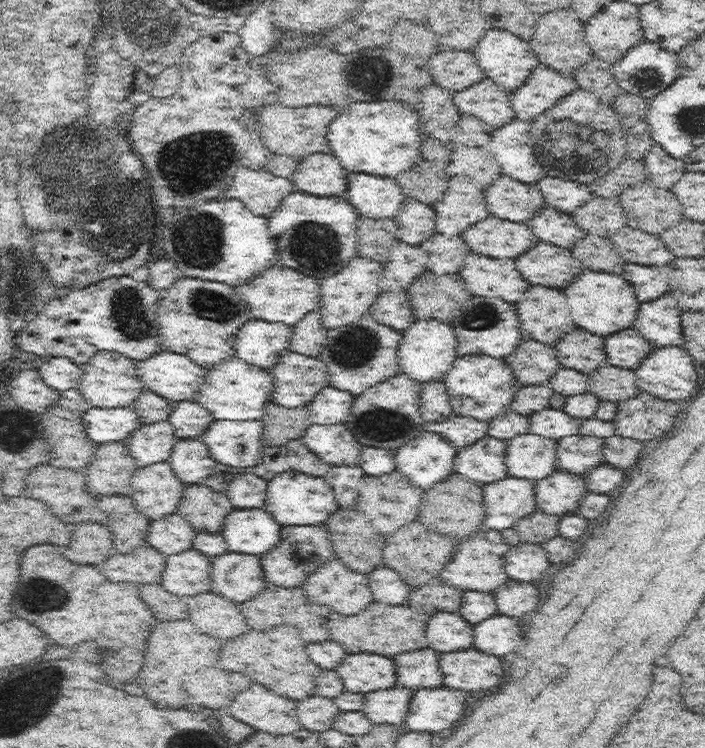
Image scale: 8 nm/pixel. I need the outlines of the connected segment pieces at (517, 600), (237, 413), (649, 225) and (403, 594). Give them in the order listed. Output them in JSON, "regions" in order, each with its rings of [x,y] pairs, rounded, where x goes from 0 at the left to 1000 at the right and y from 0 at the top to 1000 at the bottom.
{"regions":[[[[723,775],[701,793],[702,803],[709,822],[743,824],[763,813],[766,805],[766,789],[760,786],[762,779],[738,778]]],[[[326,479],[301,495],[294,495],[291,516],[281,524],[278,533],[289,545],[301,549],[306,561],[369,561],[373,563],[379,544],[391,521],[391,508],[383,496],[355,489],[342,479]]],[[[919,241],[892,247],[882,259],[877,261],[877,265],[889,286],[889,302],[916,311],[935,316],[942,309],[965,299],[965,294],[970,291],[970,277],[953,254],[933,251]]],[[[533,759],[525,770],[525,783],[530,789],[530,802],[570,810],[579,805],[584,786],[567,775],[567,770],[553,759]]]]}

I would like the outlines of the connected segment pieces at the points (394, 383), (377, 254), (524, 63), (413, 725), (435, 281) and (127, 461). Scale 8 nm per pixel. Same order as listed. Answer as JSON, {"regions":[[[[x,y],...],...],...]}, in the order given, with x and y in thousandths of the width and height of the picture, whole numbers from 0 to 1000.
{"regions":[[[[573,497],[565,499],[552,508],[506,528],[488,567],[516,598],[563,603],[573,595],[584,592],[601,576],[603,567],[597,560],[596,535],[599,521],[604,516],[604,512],[591,511],[576,503]]],[[[509,290],[508,318],[513,328],[509,344],[542,352],[542,345],[550,341],[550,332],[559,318],[565,318],[566,299],[560,293],[528,294]]],[[[694,40],[689,48],[681,51],[670,70],[691,102],[725,126],[743,116],[755,96],[767,86],[750,55],[740,53],[718,40]]],[[[633,920],[587,922],[574,969],[590,979],[630,979],[661,952],[661,928]]],[[[604,364],[582,382],[582,401],[587,424],[593,428],[616,426],[635,433],[652,421],[655,406],[667,401],[667,390],[652,366],[617,369]]],[[[182,591],[139,596],[136,612],[122,630],[122,650],[130,663],[187,662],[187,642],[196,628]]]]}

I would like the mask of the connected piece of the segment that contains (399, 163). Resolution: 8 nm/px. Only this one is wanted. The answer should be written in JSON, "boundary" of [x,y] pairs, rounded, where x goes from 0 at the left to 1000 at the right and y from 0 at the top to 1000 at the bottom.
{"boundary":[[[574,135],[499,136],[468,166],[464,183],[470,203],[495,231],[562,239],[599,214],[596,154]]]}

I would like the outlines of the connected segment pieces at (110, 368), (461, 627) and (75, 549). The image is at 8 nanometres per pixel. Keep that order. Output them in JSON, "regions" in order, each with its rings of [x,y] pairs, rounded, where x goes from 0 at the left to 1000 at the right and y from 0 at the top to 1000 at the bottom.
{"regions":[[[[167,469],[139,471],[119,489],[115,511],[116,527],[132,545],[187,544],[207,523],[204,511],[196,501],[196,484]]],[[[621,818],[609,829],[607,861],[618,872],[650,872],[670,866],[672,834],[651,818]]],[[[123,697],[104,703],[102,711],[102,725],[88,738],[95,749],[118,755],[145,755],[145,750],[150,751],[157,743],[169,741],[155,703]]]]}

